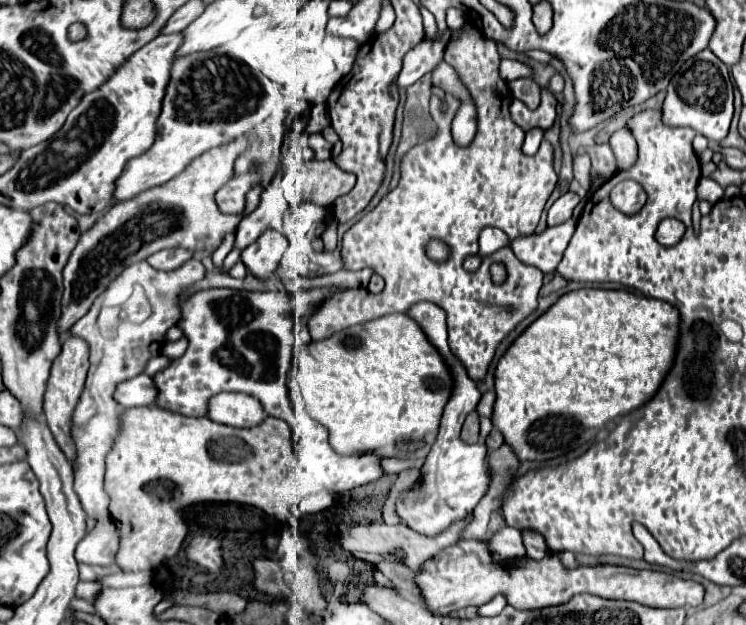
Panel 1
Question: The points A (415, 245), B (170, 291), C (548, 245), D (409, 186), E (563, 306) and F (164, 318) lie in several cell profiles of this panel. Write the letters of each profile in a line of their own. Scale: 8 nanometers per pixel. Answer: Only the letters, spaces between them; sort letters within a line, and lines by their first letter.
A D
B F
C
E

